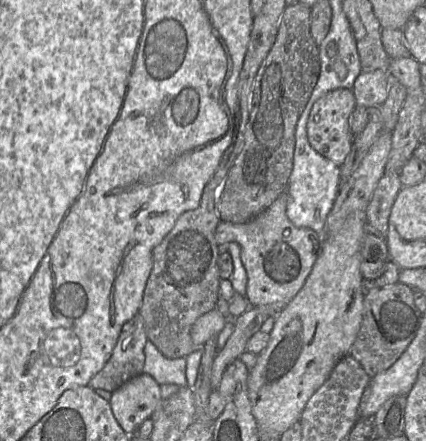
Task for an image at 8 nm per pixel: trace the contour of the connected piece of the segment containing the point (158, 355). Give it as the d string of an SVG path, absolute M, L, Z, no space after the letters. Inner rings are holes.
M147 339L143 373L152 376L159 385L187 386L185 357L167 358Z

